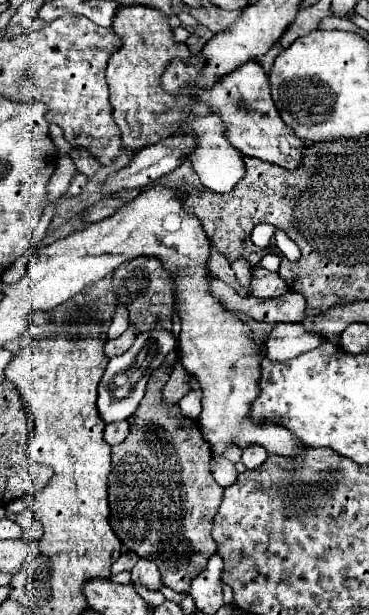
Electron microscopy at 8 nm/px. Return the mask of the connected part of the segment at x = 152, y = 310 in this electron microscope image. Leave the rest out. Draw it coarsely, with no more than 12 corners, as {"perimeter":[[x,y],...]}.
{"perimeter":[[157,258],[113,272],[115,304],[139,334],[171,330],[173,282]]}

